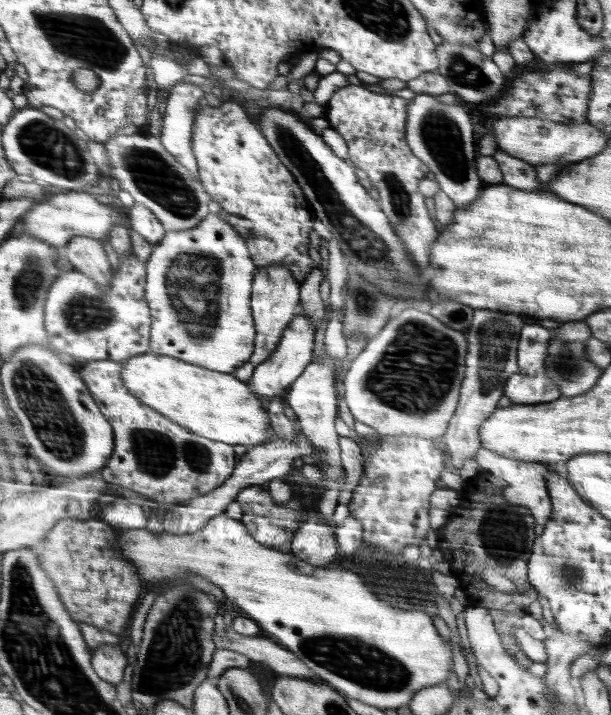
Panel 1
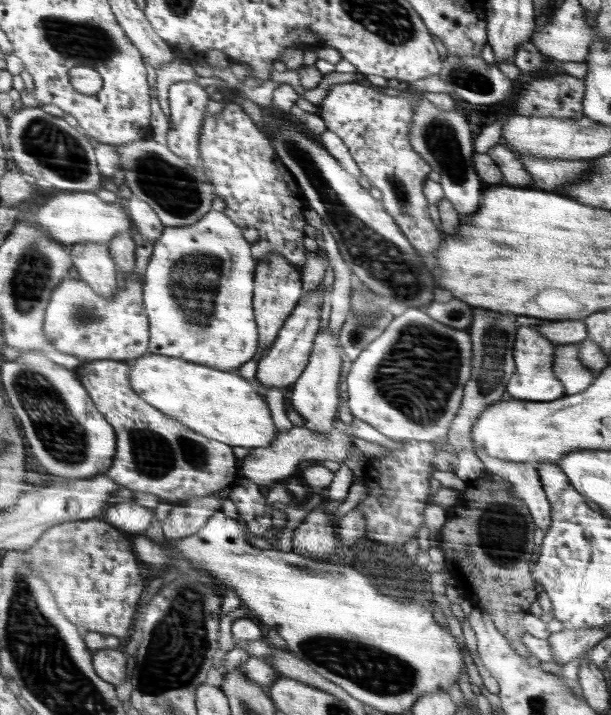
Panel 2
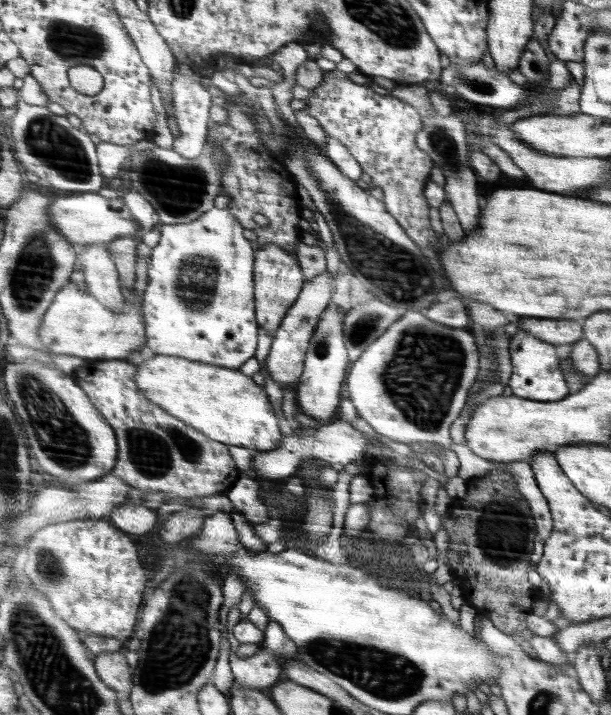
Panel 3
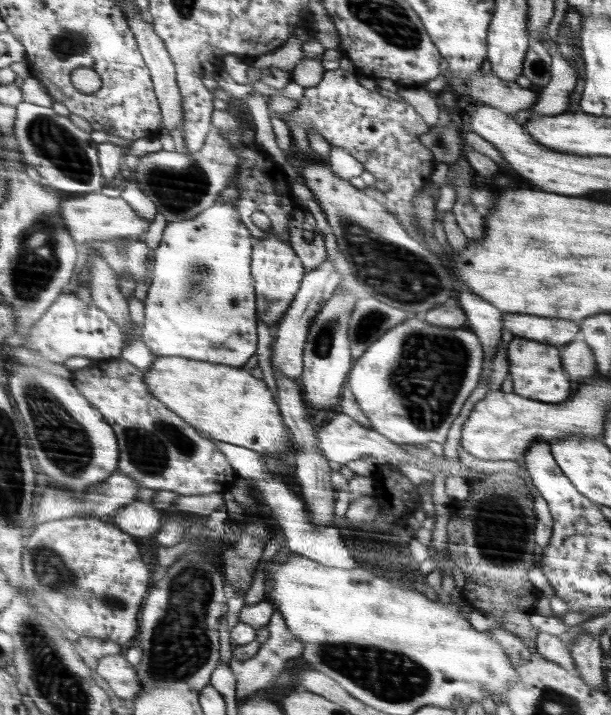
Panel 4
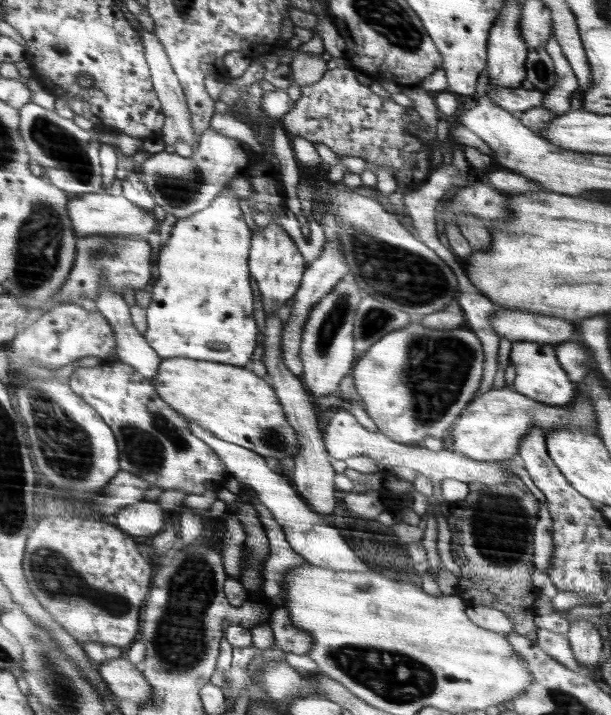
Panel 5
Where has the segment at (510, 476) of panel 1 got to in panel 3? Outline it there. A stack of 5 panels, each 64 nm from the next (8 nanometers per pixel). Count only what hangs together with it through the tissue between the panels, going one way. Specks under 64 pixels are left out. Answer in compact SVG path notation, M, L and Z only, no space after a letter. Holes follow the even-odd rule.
M511 462L503 470L511 472L515 476L515 484L519 486L521 496L529 502L529 508L535 514L537 536L539 536L541 542L545 542L553 532L553 518L551 518L551 510L549 510L547 500L543 498L541 490L537 488L537 482L533 478L531 466L527 462Z

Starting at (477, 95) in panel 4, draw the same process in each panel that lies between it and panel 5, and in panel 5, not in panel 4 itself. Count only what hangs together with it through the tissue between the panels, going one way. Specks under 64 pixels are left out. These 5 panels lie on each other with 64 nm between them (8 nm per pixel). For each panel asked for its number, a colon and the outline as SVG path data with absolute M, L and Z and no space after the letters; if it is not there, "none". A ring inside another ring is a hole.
5: M505 88L505 90L489 90L489 98L495 106L509 114L521 114L529 108L541 108L545 94L539 90L523 90L523 88Z

